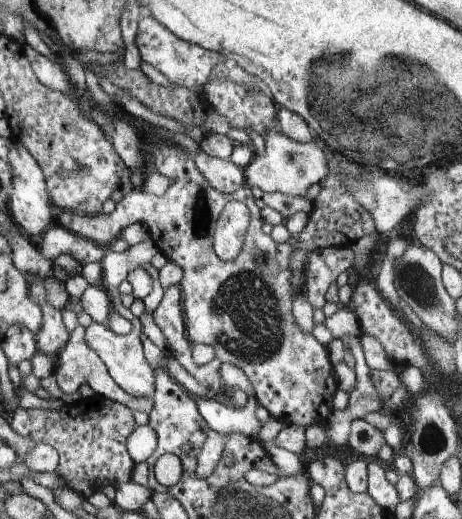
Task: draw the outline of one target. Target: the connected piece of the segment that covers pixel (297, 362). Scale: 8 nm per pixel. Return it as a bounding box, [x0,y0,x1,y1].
[56,140,340,428]

